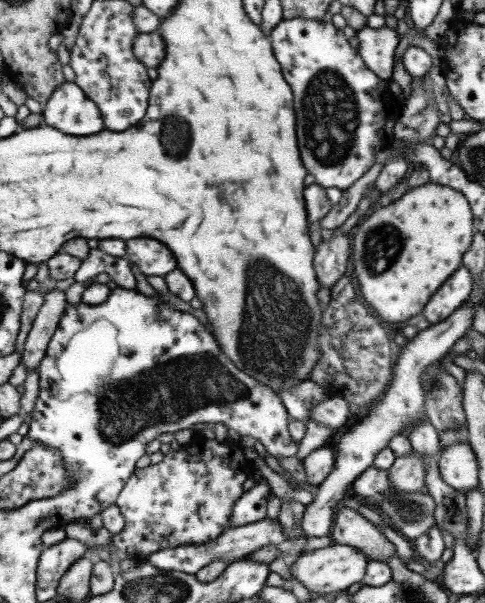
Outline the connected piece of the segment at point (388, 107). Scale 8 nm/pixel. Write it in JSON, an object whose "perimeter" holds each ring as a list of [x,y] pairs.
{"perimeter":[[[292,18],[281,21],[271,32],[269,37],[272,39],[272,45],[276,53],[277,60],[281,63],[284,71],[284,77],[292,86],[295,94],[295,105],[297,112],[297,138],[301,138],[301,156],[305,158],[305,166],[308,167],[309,174],[314,176],[317,184],[327,188],[340,188],[347,190],[351,188],[373,164],[375,164],[375,154],[385,146],[393,146],[396,138],[395,127],[403,111],[402,103],[395,94],[387,89],[387,79],[383,79],[377,73],[373,72],[359,54],[358,49],[349,44],[349,39],[343,34],[343,31],[335,28],[330,22],[324,22],[322,19]]]}

